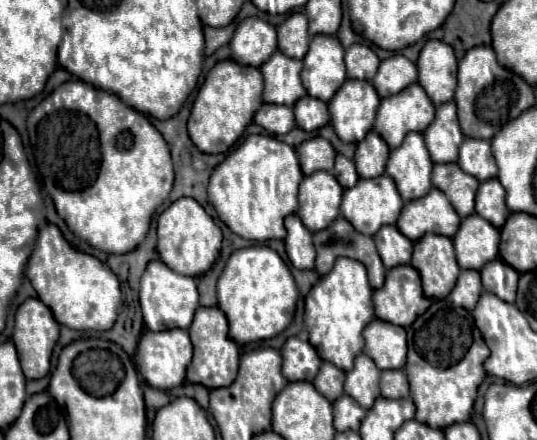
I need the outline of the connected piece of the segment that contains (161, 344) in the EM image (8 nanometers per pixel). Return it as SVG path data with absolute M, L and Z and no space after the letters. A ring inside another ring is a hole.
M181 328L163 330L163 332L145 330L143 336L141 336L141 340L139 340L135 364L137 364L141 376L145 378L145 382L151 388L171 390L175 386L181 386L183 384L187 364L191 362L191 354L193 354L193 348L191 348L191 340L189 340L187 330L181 330Z

